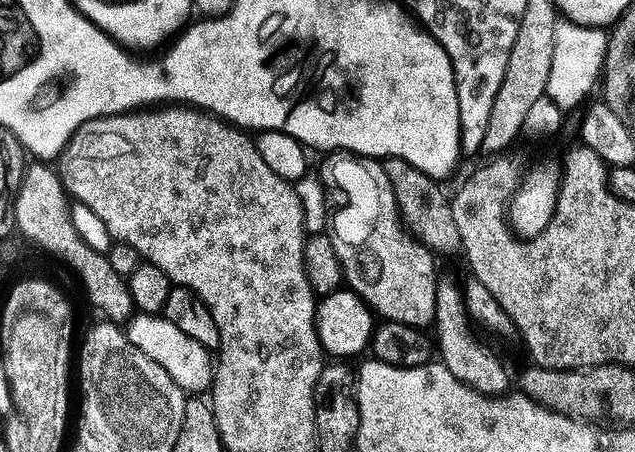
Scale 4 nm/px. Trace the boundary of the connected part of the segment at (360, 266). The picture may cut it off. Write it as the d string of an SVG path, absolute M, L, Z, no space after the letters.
M336 151L323 159L320 178L333 202L338 202L338 211L336 207L332 215L332 238L342 262L345 286L355 291L379 320L433 328L440 286L436 256L403 222L385 166L351 151Z

